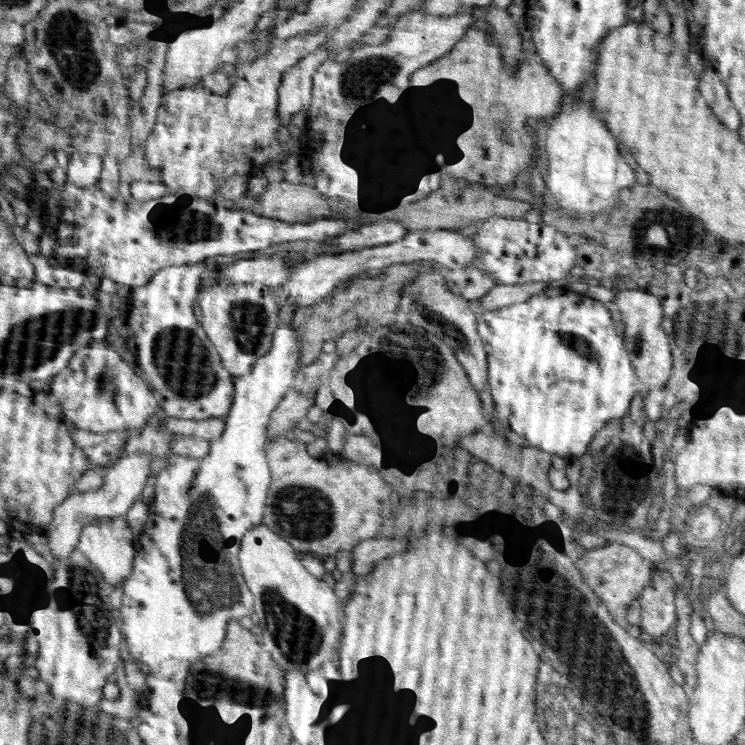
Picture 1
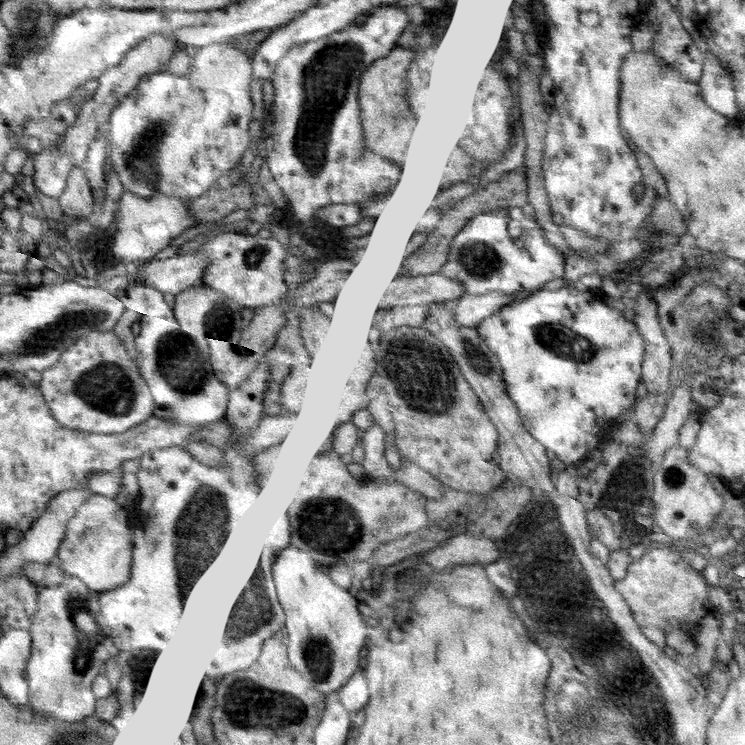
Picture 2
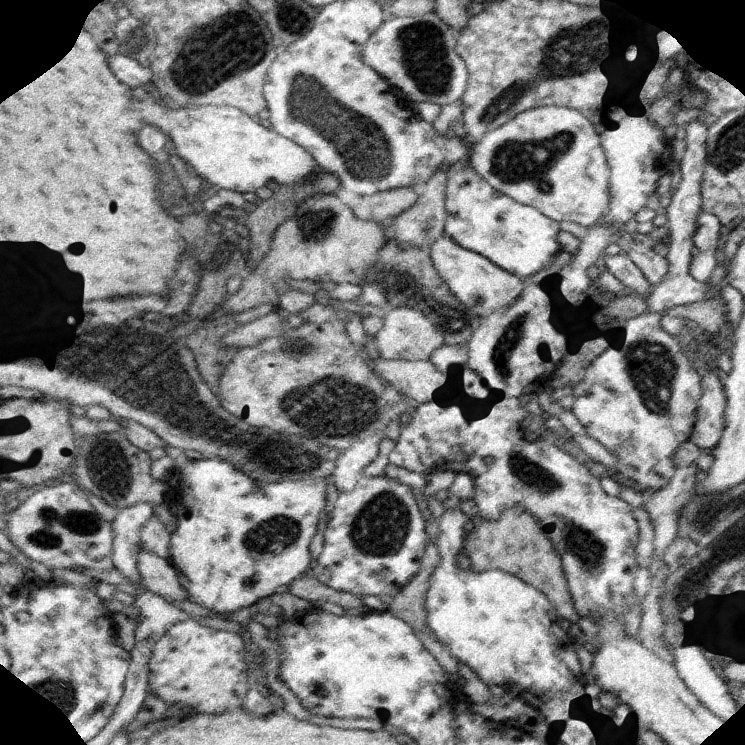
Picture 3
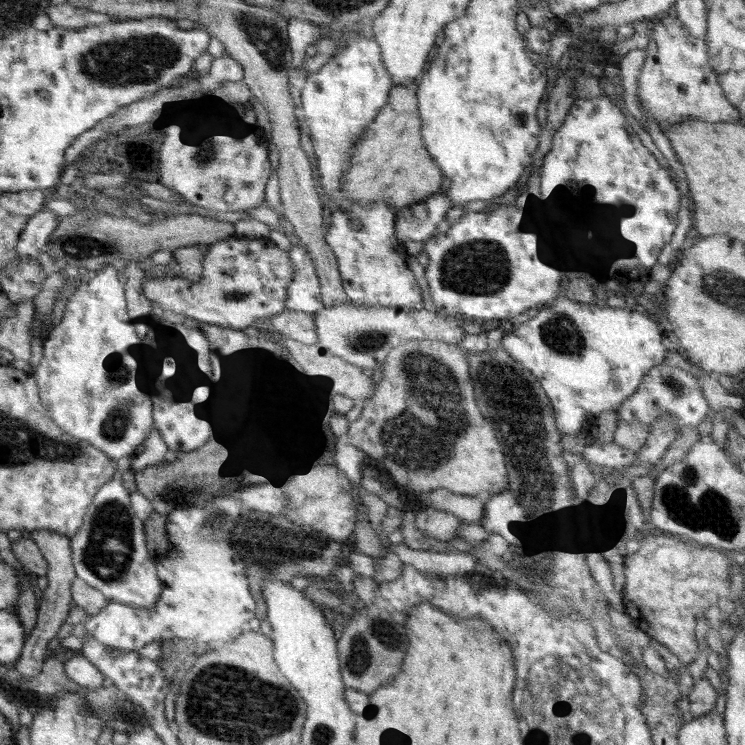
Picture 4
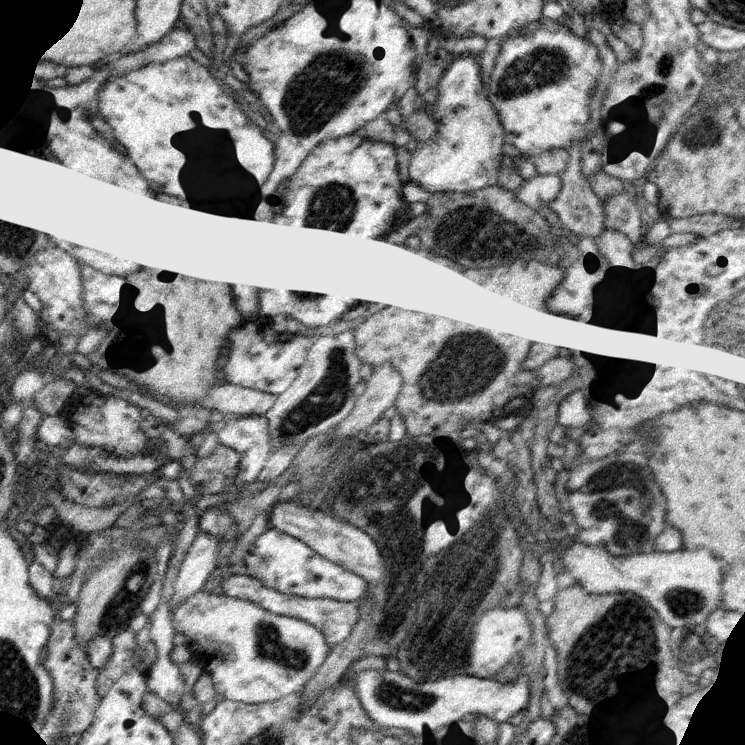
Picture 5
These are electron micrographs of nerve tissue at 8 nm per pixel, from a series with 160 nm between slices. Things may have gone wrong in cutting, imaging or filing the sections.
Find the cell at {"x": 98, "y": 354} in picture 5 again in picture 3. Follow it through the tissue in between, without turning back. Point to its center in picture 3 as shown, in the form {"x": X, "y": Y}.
{"x": 511, "y": 544}

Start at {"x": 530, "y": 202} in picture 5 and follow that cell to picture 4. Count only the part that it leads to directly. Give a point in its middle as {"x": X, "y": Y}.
{"x": 609, "y": 455}

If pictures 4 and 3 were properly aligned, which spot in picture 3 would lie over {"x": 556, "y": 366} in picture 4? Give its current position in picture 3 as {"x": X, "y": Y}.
{"x": 255, "y": 513}

